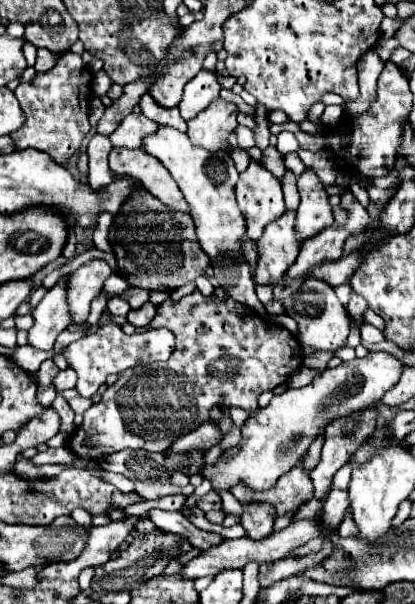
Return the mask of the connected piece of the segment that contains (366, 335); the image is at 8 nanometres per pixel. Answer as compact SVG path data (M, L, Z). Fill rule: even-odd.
M367 323L365 327L361 327L361 341L363 343L381 343L381 341L385 341L385 335Z

